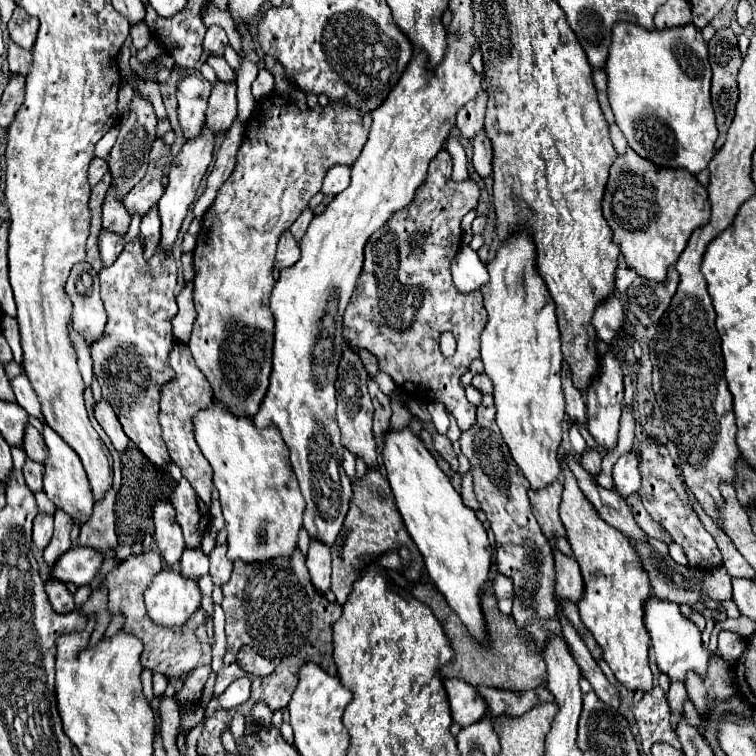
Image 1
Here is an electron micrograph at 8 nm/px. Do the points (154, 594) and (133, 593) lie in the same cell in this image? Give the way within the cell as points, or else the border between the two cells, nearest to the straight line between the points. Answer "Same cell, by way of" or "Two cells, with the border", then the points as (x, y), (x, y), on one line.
Two cells, with the border (163, 570), (156, 574), (156, 577), (144, 590), (145, 607), (148, 616), (157, 625), (164, 625), (166, 628), (174, 629)

